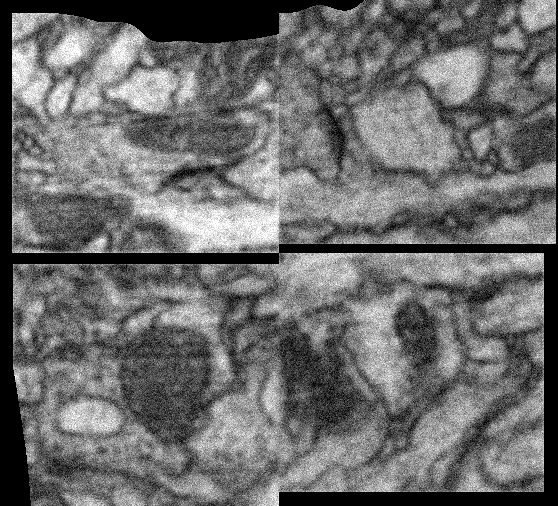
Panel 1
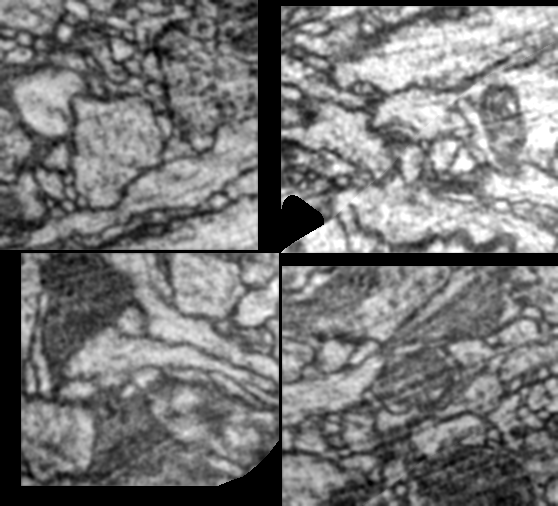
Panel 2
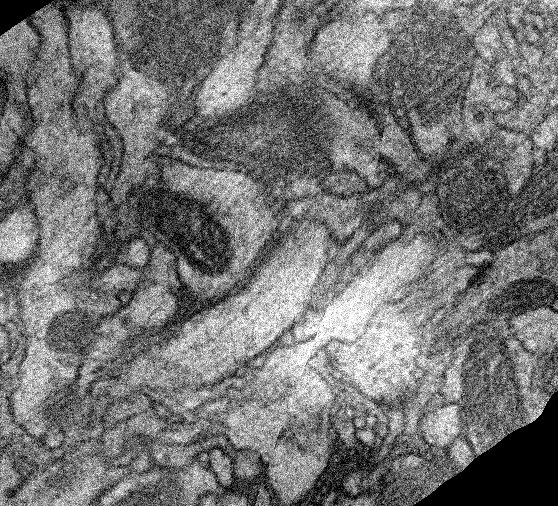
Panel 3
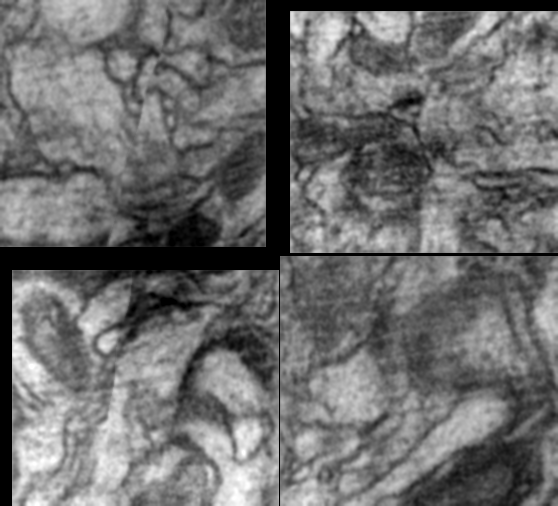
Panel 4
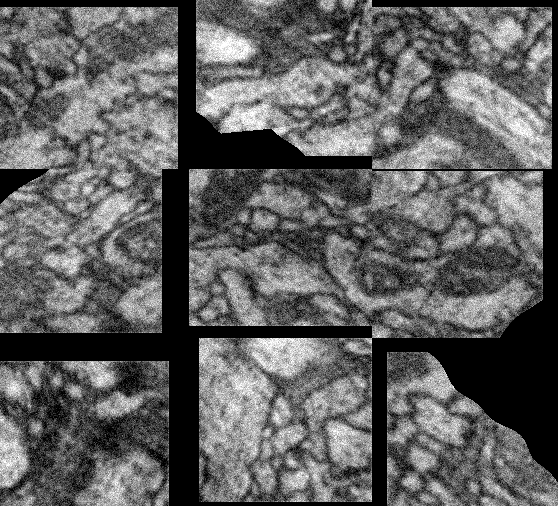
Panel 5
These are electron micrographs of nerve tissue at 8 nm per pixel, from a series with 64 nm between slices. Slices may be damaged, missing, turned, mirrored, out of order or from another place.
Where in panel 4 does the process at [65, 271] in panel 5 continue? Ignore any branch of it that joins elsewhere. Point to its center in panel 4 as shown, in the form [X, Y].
[341, 230]

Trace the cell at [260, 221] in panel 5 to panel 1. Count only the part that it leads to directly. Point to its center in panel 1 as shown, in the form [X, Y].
[487, 374]

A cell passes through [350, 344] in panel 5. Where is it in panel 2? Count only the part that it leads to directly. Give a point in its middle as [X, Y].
[20, 56]

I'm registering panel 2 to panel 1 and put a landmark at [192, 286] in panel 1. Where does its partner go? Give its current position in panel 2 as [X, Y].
[384, 421]

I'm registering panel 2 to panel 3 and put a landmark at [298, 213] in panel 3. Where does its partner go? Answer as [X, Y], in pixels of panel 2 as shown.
[557, 48]

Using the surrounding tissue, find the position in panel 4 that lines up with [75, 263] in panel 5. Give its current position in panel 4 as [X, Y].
[358, 235]

